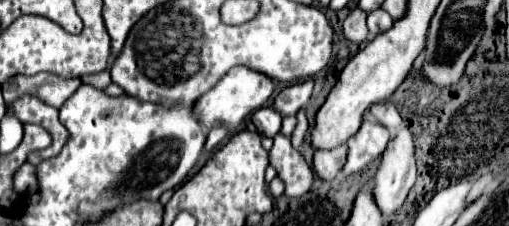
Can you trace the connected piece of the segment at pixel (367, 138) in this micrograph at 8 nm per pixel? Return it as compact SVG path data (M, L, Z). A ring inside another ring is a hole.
M367 112L359 132L347 142L349 154L341 170L341 176L349 176L363 170L369 162L373 162L385 152L387 142L389 142L389 132L383 126L379 126L379 122L375 122Z

